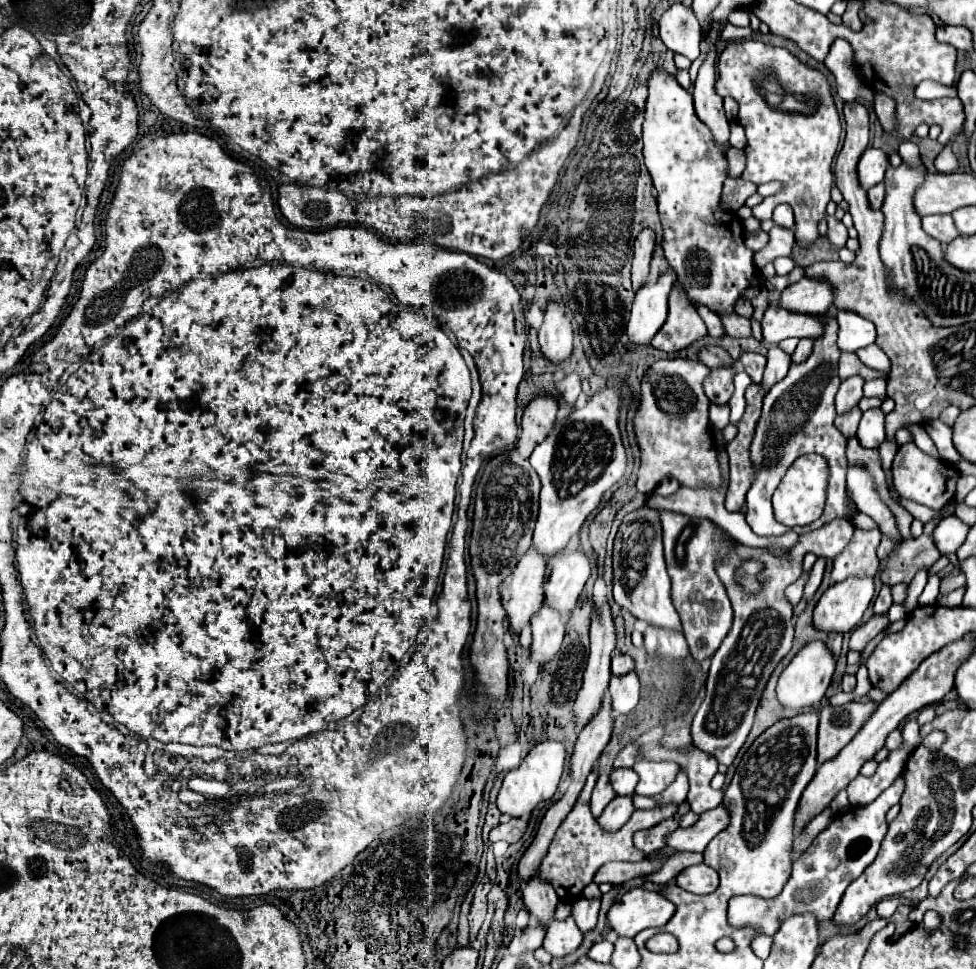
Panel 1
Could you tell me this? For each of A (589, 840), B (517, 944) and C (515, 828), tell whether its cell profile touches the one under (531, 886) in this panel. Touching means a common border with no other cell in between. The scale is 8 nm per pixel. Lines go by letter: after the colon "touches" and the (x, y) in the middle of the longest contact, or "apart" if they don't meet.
A: touches (551, 885)
B: touches (540, 924)
C: apart

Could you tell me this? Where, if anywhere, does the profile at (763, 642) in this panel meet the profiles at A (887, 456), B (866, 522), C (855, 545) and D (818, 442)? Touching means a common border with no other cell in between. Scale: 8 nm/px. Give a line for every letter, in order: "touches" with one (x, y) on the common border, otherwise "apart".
A: apart
B: touches (852, 525)
C: touches (846, 545)
D: touches (825, 524)

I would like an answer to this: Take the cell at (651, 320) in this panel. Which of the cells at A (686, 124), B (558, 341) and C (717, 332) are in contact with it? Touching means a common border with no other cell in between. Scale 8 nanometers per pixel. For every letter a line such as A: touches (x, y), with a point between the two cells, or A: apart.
A: touches (673, 274)
B: apart
C: apart

